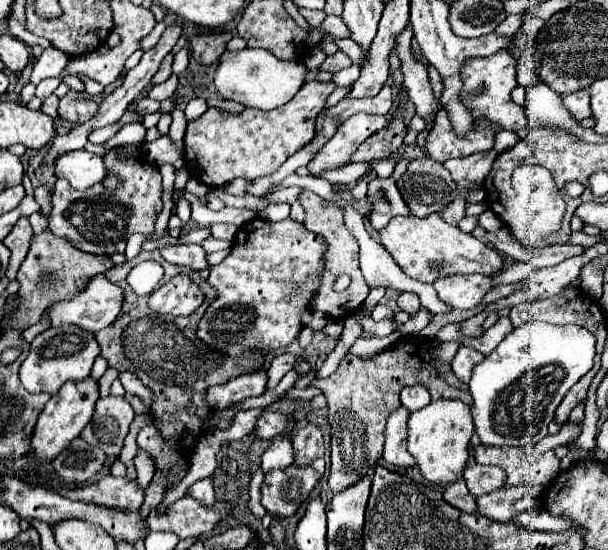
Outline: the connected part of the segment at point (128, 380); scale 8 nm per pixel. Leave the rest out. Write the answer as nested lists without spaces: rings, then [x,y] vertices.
[[[120,372],[118,380],[122,382],[122,386],[124,386],[126,392],[132,392],[132,394],[140,396],[142,402],[144,402],[144,406],[148,408],[148,404],[152,402],[152,390],[148,390],[132,372]]]

